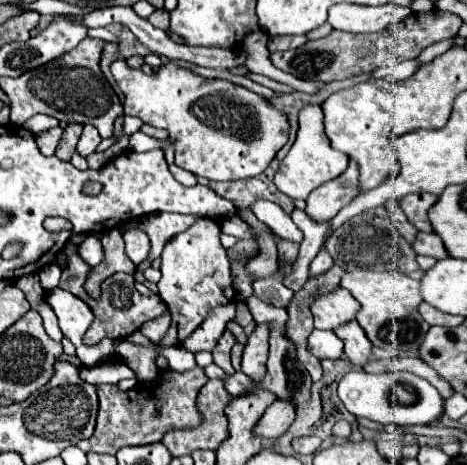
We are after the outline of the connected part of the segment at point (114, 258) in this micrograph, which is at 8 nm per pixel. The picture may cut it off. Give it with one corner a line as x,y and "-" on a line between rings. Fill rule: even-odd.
108,230
102,236
102,246
104,246
104,260
98,266
94,266
92,272
88,272
88,280
84,284
84,290
94,300
100,298
100,284
108,276
112,276
114,272
128,272
128,274
136,272
136,266
132,264
132,260
128,260
124,252
124,240
118,230

